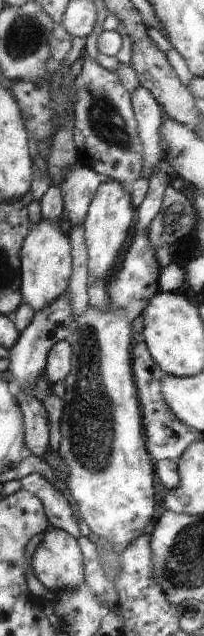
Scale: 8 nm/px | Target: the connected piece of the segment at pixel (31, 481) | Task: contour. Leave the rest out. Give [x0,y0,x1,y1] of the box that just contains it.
[20,473,82,540]

